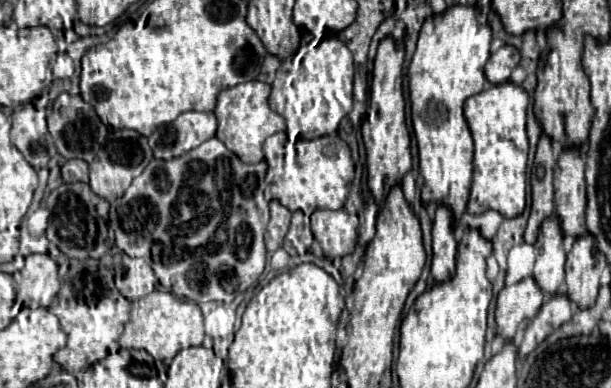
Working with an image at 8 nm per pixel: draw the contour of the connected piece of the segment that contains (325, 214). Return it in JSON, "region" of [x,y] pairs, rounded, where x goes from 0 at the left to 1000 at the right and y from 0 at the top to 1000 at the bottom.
{"region":[[[517,541],[507,559],[514,613],[524,624],[534,665],[560,665],[579,649],[586,613],[584,554],[556,541]]]}

